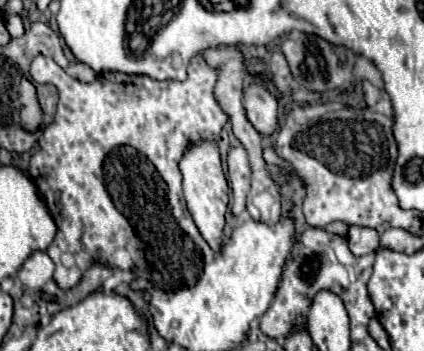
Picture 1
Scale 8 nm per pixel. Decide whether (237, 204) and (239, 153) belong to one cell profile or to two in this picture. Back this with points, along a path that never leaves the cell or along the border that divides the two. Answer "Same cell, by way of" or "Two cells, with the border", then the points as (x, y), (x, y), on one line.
Same cell, by way of (237, 179)

